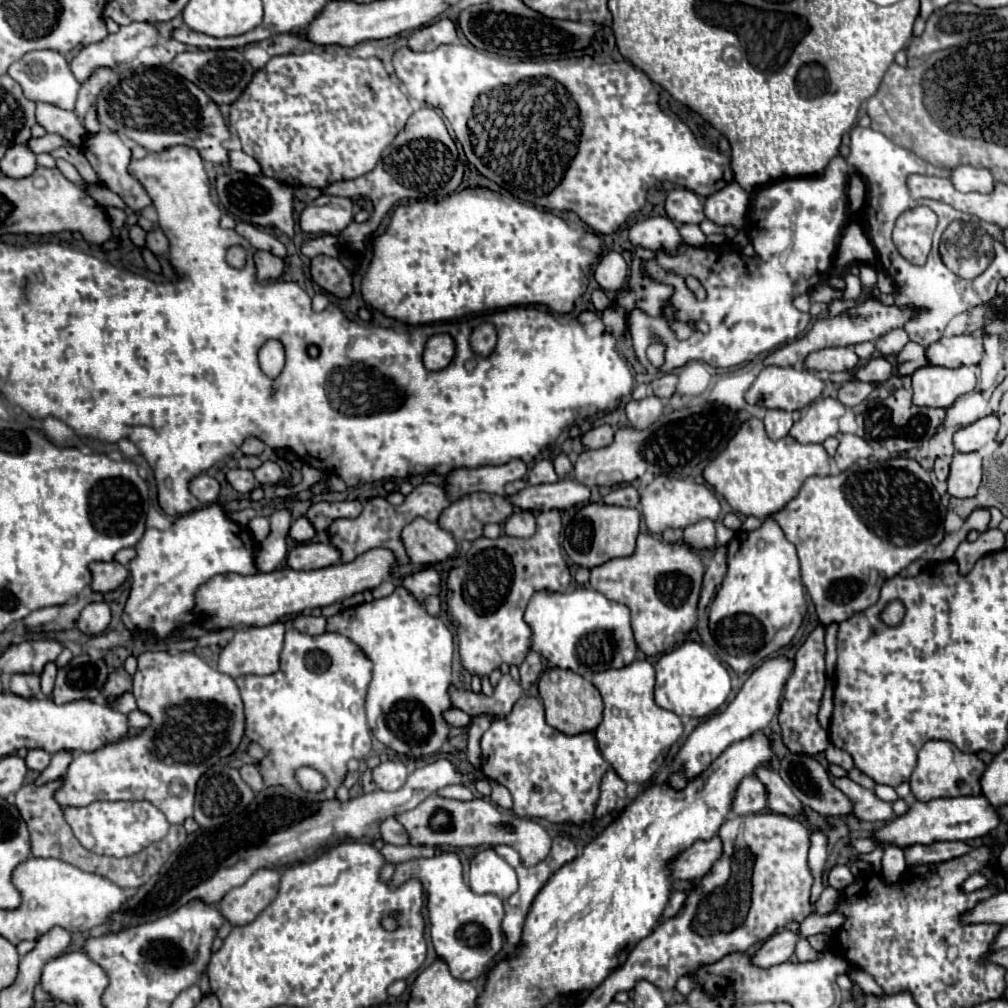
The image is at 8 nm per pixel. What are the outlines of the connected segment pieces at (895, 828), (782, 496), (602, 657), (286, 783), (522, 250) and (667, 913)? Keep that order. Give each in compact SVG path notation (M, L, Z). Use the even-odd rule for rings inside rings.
M983 795L979 797L955 797L955 799L935 799L935 801L915 801L909 805L907 813L891 819L883 827L873 831L873 839L879 843L891 843L901 849L911 845L931 845L931 841L965 841L987 835L999 825L997 811L987 803Z
M751 417L737 429L727 447L709 461L703 469L703 479L727 499L733 511L765 519L781 511L785 503L797 495L807 477L829 475L829 463L831 459L823 445L803 445L789 435L771 441L765 433L763 421Z
M577 587L565 593L535 593L525 609L525 621L533 631L531 649L541 653L551 667L571 669L581 677L611 667L625 667L637 653L629 609L591 587Z
M289 627L285 633L281 667L277 673L265 677L237 677L235 683L239 685L245 705L245 735L257 741L265 751L265 759L259 761L259 773L263 777L263 783L267 787L283 785L285 789L291 789L291 793L301 793L301 787L297 785L293 773L297 767L309 765L321 771L329 781L329 785L319 793L319 801L323 801L323 797L337 799L335 793L345 781L347 763L351 759L365 759L371 753L371 731L365 717L365 691L369 681L371 661L347 637L337 633L323 633L313 637L293 627Z
M463 189L463 191L453 193L451 197L447 197L445 201L439 201L439 203L417 201L417 203L409 203L409 205L399 205L393 211L385 233L373 239L373 255L369 259L365 275L361 279L361 295L363 295L365 303L369 303L373 309L381 311L387 317L409 323L409 325L451 321L451 319L457 319L457 317L467 315L467 313L493 311L493 309L505 309L505 307L515 307L515 305L545 305L553 313L571 313L575 299L581 297L587 289L589 271L591 271L591 265L599 261L601 245L603 245L603 241L597 233L585 231L585 229L573 229L561 217L557 217L557 215L553 215L553 213L541 209L541 207L533 207L533 205L529 207L529 205L519 203L515 199L505 201L503 197L487 193L487 191Z
M674 891L671 894L668 905L660 916L660 923L675 916L683 906L687 896L683 891Z

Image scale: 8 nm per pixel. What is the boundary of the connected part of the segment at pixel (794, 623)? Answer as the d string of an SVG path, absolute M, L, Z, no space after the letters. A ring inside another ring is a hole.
M767 519L755 531L735 533L727 549L729 571L711 603L709 629L719 647L719 659L743 675L791 643L807 613L807 605L795 545L787 541L775 521Z

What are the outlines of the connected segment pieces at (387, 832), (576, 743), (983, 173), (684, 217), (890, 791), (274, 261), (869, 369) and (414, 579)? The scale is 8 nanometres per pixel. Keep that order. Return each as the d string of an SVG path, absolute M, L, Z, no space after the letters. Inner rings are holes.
M389 817L387 821L381 823L381 837L385 843L391 843L391 845L409 845L407 831L403 829L403 825L395 821L395 817Z
M521 697L505 719L483 733L481 749L481 771L511 791L517 817L543 817L551 823L593 821L601 777L609 769L593 733L567 737L545 723L539 699Z
M961 165L953 169L951 183L955 189L969 193L969 191L979 191L979 193L991 193L995 189L995 177L989 169L975 169L969 165Z
M673 189L667 193L665 211L671 221L703 221L703 203L693 191Z
M875 785L875 795L877 795L881 801L887 801L887 803L893 803L893 801L899 799L897 793L895 793L895 789L889 787L889 785Z
M269 251L255 253L257 279L279 279L285 273L285 261Z
M885 357L869 359L861 367L853 371L855 381L865 381L865 383L881 383L893 375L893 365Z
M427 567L427 569L421 569L417 573L407 575L403 579L403 587L407 591L411 591L419 601L423 601L429 595L441 593L441 575L435 569Z

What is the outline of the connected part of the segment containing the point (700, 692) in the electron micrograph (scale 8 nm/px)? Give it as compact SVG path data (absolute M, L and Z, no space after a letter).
M683 643L681 647L661 655L655 665L655 671L655 703L667 711L677 713L679 717L707 717L717 711L731 693L731 679L727 669L713 653L709 653L699 643Z

